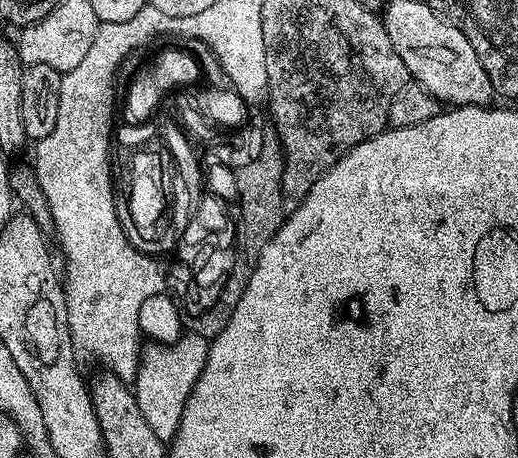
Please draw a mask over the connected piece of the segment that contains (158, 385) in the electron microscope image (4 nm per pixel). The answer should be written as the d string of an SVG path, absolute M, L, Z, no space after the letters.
M185 331L175 342L146 344L139 354L137 376L133 378L131 388L139 403L139 411L143 411L143 419L147 419L151 431L155 431L161 441L172 442L179 431L183 407L187 407L187 399L207 363L209 342L208 337Z

